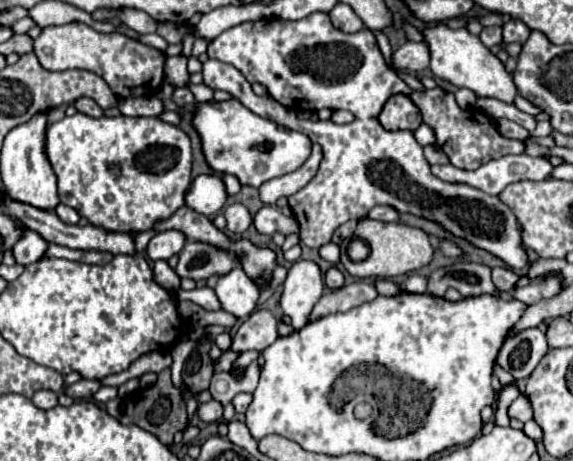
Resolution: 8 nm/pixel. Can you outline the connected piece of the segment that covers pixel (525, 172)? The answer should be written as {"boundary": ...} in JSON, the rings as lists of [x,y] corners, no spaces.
{"boundary":[[[509,154],[500,159],[491,160],[486,165],[480,165],[476,171],[466,171],[466,169],[458,169],[454,165],[432,165],[432,173],[442,179],[442,181],[448,181],[448,183],[466,183],[470,187],[476,187],[484,193],[490,193],[490,195],[500,195],[510,183],[516,183],[516,181],[544,181],[544,179],[550,179],[552,177],[552,165],[548,159],[542,159],[542,157],[532,157],[527,154]]]}

